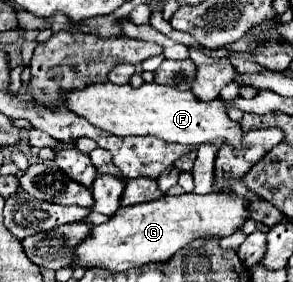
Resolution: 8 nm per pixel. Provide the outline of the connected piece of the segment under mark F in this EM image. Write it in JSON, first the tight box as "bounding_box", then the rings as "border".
{"bounding_box":[66,83,244,145],"border":[[[94,83],[88,85],[82,91],[72,91],[66,95],[66,103],[68,109],[74,111],[76,115],[86,117],[92,125],[100,127],[102,131],[108,131],[112,135],[152,135],[158,137],[162,141],[174,141],[174,143],[182,143],[182,145],[200,145],[200,143],[212,143],[216,139],[220,139],[224,145],[242,145],[244,139],[244,129],[242,125],[238,125],[238,121],[232,121],[226,113],[226,109],[222,109],[222,99],[216,101],[198,101],[198,97],[194,97],[194,93],[190,91],[180,91],[180,89],[172,89],[172,87],[164,87],[158,83],[144,83],[138,89],[132,89],[130,85],[114,85],[114,83]]]}

